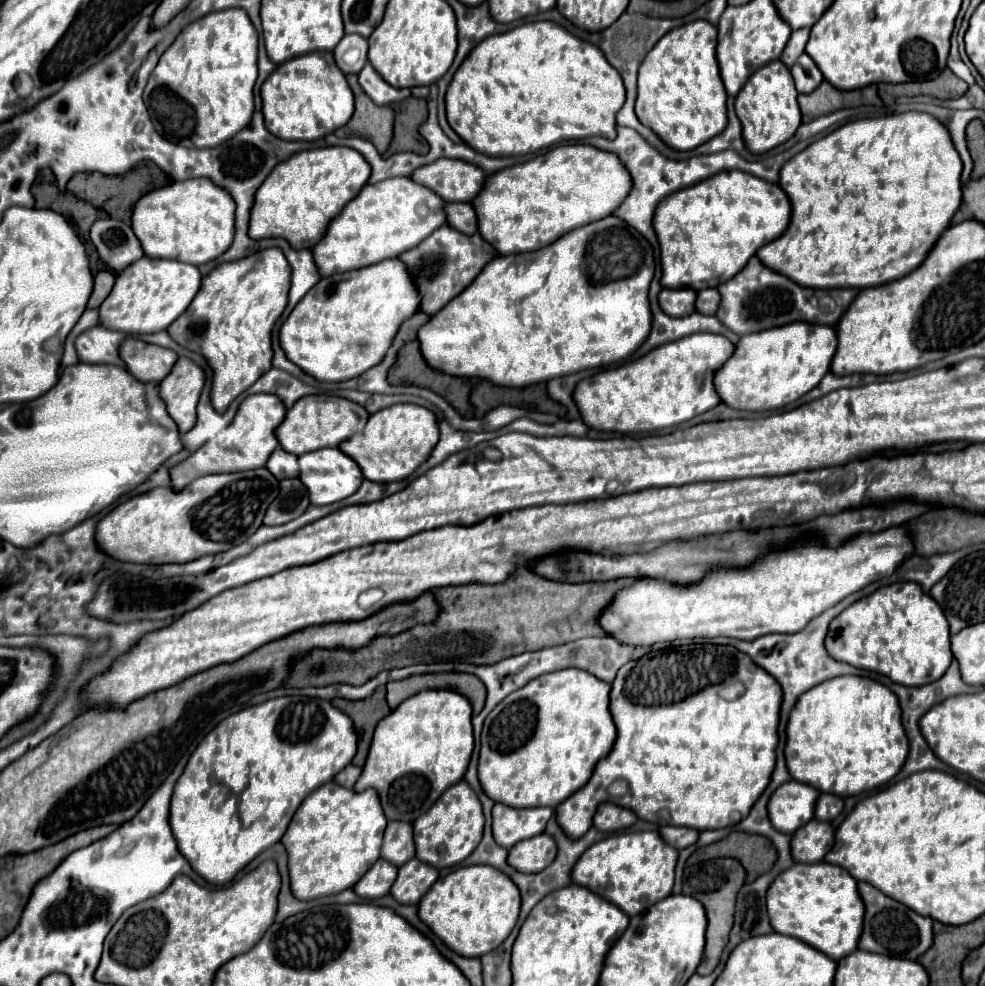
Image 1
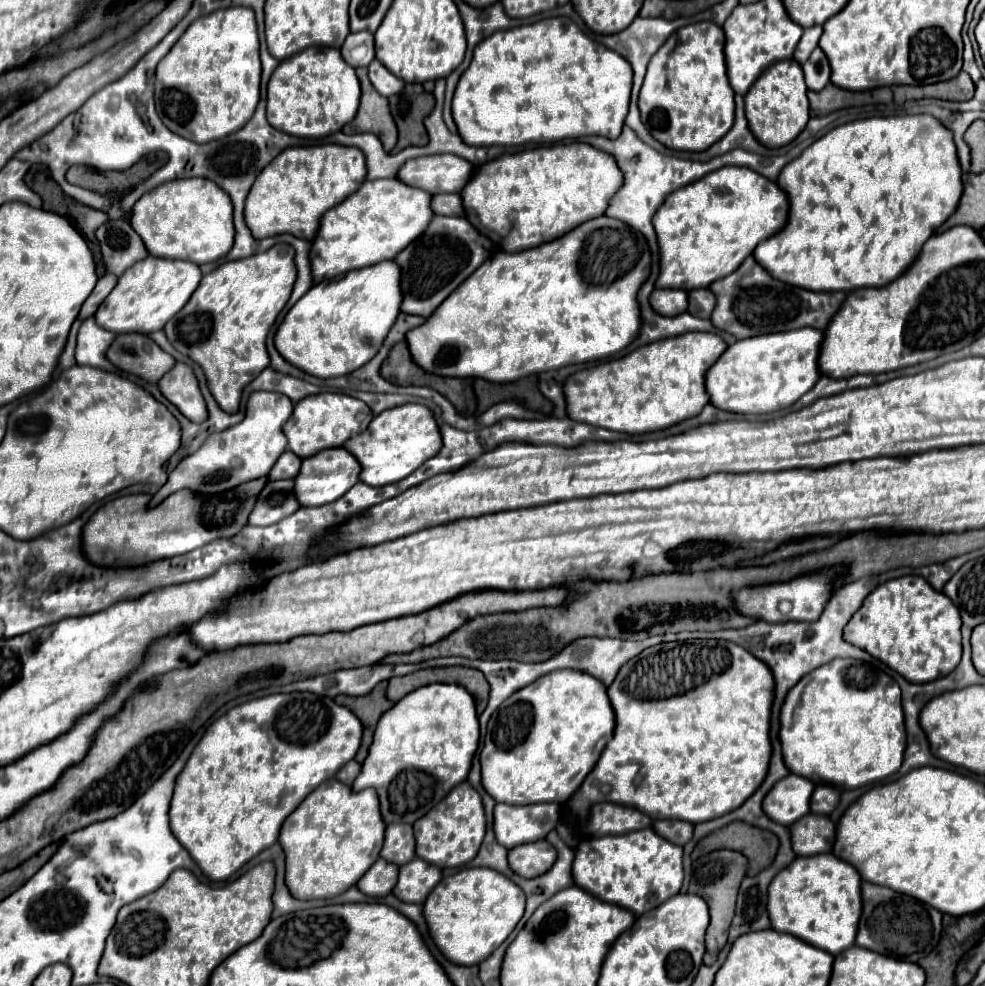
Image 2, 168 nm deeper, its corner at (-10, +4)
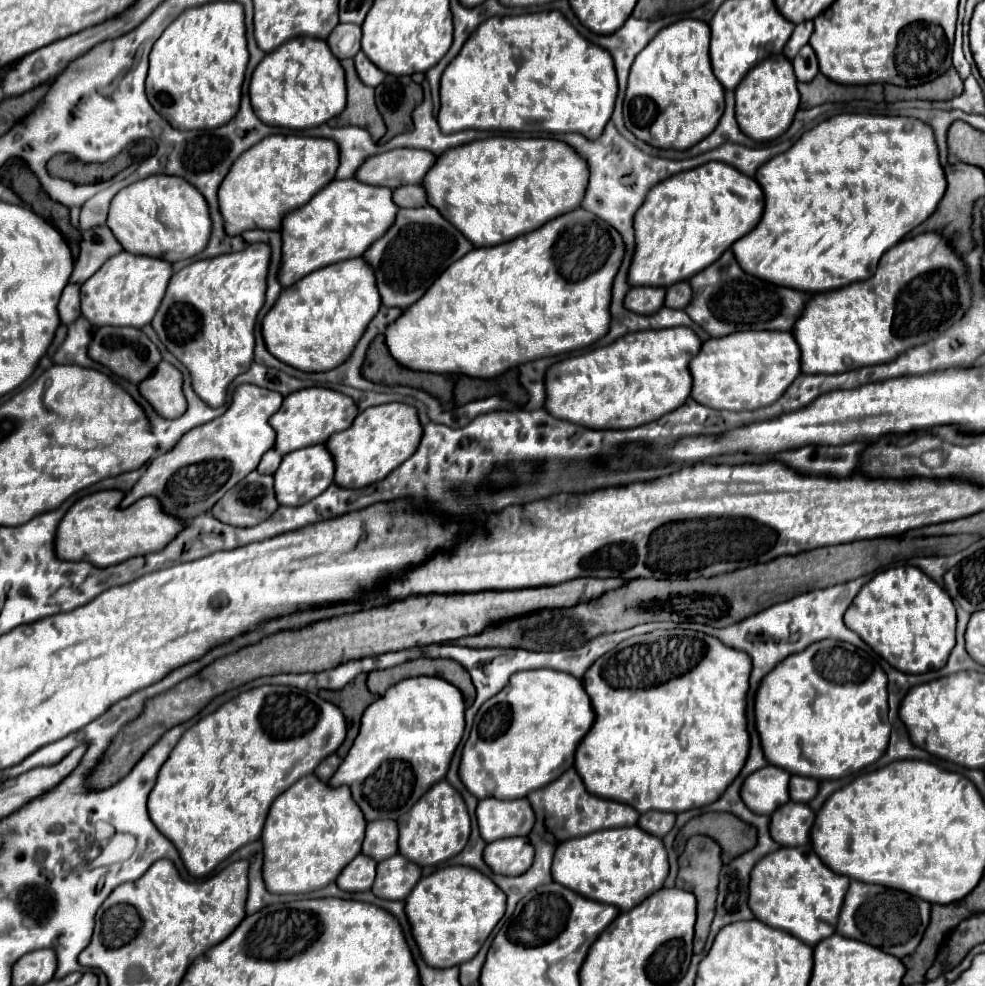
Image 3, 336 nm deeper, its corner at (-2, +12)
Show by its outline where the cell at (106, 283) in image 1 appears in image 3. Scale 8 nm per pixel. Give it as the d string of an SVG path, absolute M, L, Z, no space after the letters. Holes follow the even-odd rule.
M70 283L62 293L62 299L58 303L58 313L64 325L70 325L80 317L80 287L82 287L80 283Z

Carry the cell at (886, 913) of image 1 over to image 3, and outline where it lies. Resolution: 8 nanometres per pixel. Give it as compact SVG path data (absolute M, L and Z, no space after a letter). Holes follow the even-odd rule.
M850 881L850 889L846 893L840 919L836 925L836 933L862 943L870 943L884 953L906 957L914 953L916 947L920 945L920 939L928 923L930 923L930 903L926 903L924 899L882 885Z

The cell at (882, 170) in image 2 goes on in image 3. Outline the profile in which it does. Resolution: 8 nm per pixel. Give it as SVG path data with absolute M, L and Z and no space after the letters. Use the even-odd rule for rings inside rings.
M842 113L842 115L834 115L834 117L818 123L814 129L806 131L786 153L776 155L774 159L764 163L756 175L756 181L760 183L760 187L764 189L764 195L766 195L764 215L762 215L760 223L748 235L744 235L742 239L738 239L732 245L732 251L736 251L736 259L740 259L740 267L744 271L750 271L752 275L766 279L770 283L792 287L798 291L808 291L808 293L832 291L832 289L850 285L854 281L870 279L876 271L880 257L890 247L894 247L898 241L902 241L904 235L908 235L914 227L924 223L936 211L936 207L946 191L946 177L944 177L944 169L940 165L934 131L930 131L930 127L926 127L924 121L920 121L916 117L888 117L888 115L866 115L866 113Z

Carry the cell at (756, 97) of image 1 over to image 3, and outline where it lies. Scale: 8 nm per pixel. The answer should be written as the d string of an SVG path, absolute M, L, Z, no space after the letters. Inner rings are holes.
M770 55L754 69L750 69L742 83L736 87L736 121L742 133L754 141L770 141L780 137L792 125L794 113L798 111L798 101L800 95L790 59L784 55Z

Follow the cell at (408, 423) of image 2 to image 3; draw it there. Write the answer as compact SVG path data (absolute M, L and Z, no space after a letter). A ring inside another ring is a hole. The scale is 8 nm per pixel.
M384 403L368 407L366 411L358 413L350 429L334 433L326 441L326 447L336 461L334 483L348 489L360 489L382 481L392 469L402 465L418 449L418 439L422 439L422 425L418 421L418 411L412 405Z

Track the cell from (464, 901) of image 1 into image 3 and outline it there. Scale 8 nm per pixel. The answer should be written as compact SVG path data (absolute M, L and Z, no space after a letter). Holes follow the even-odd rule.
M466 865L436 869L428 877L422 877L406 897L406 915L424 961L430 967L442 969L470 961L480 951L496 923L504 917L504 911L506 895L502 895L502 889L478 869Z

